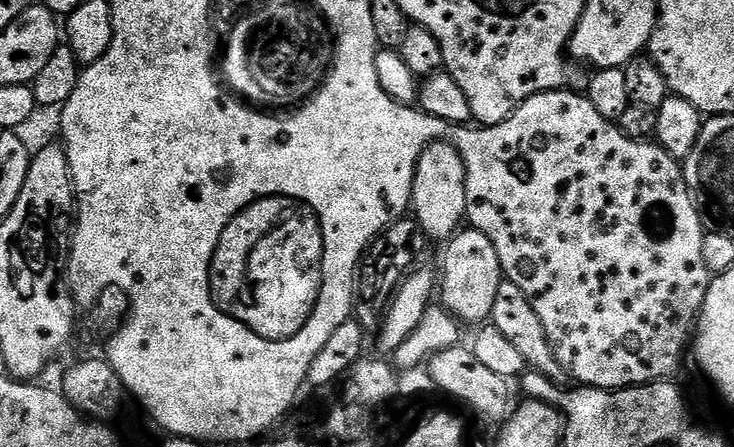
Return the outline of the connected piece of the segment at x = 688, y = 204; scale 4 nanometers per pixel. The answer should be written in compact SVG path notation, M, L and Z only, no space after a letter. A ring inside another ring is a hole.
M576 90L540 92L517 104L511 116L502 122L472 126L468 130L466 167L469 173L474 174L475 199L476 196L480 199L480 217L474 220L474 226L486 234L490 242L494 242L504 279L514 282L514 286L518 286L518 290L528 297L530 306L534 306L534 314L538 314L546 330L546 338L565 373L573 376L577 385L589 388L631 388L633 384L652 384L655 380L675 377L684 351L687 348L689 351L710 283L710 273L706 261L702 259L706 224L684 180L681 161L674 159L655 142L627 136L619 123L602 118L602 114L598 114L598 110L594 110L588 101L587 95Z

